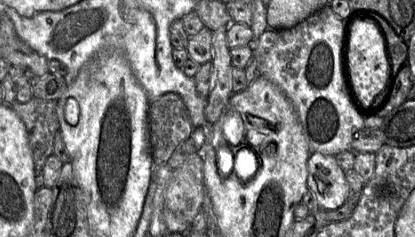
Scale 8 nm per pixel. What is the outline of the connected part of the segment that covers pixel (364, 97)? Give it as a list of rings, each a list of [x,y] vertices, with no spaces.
[[[359,18],[352,26],[348,67],[358,98],[364,105],[371,105],[385,88],[387,80],[387,50],[379,26],[369,19]]]

